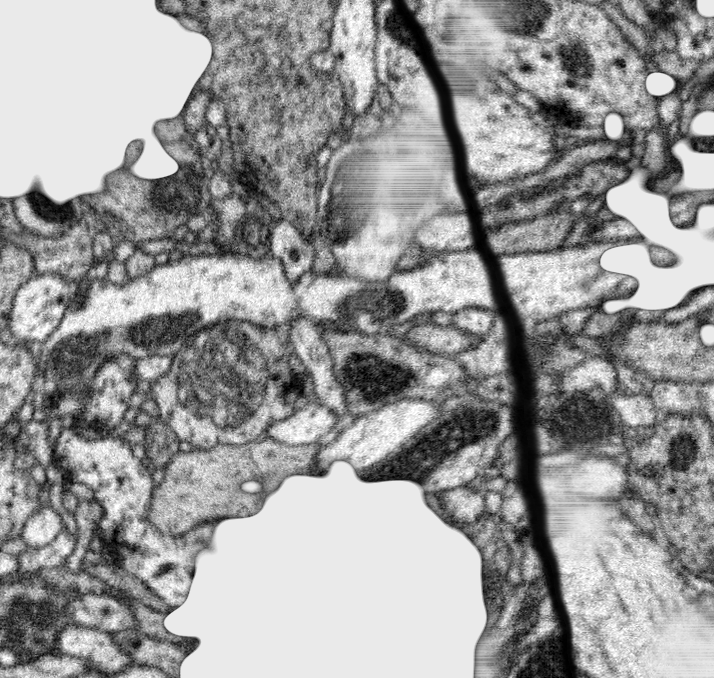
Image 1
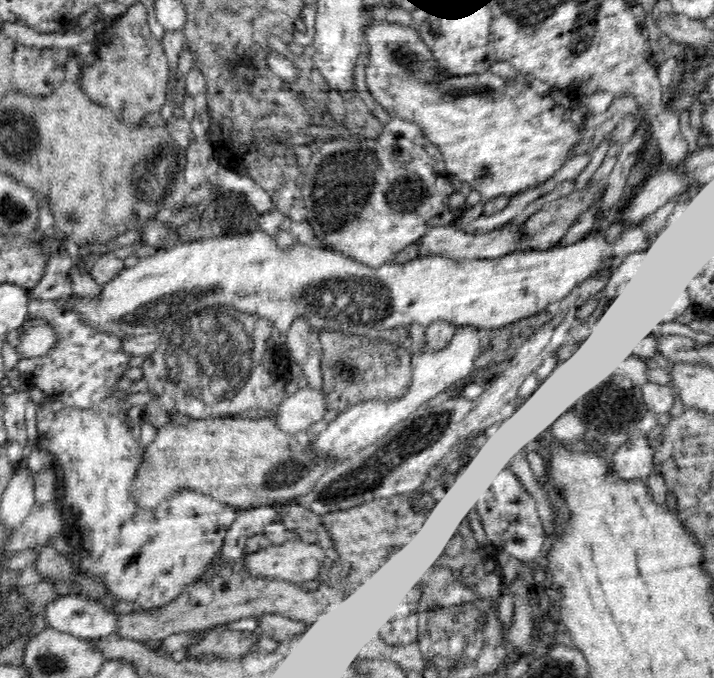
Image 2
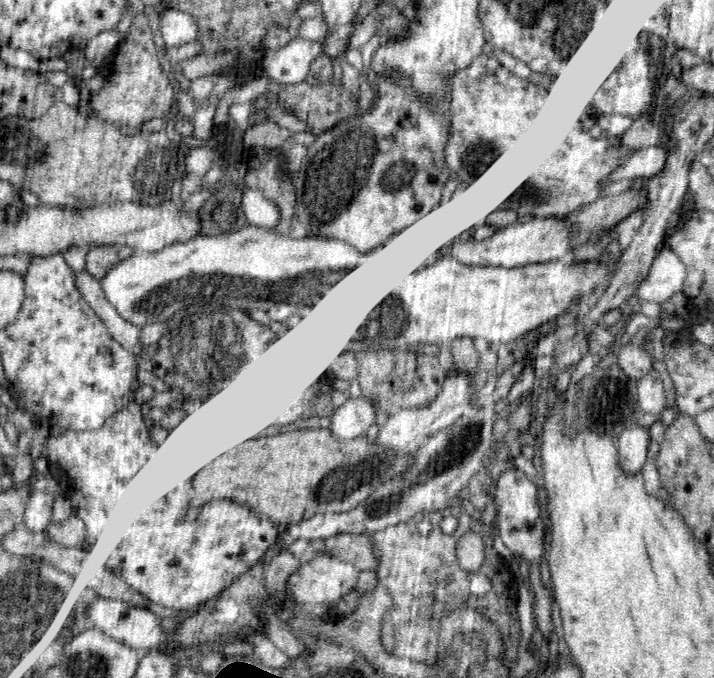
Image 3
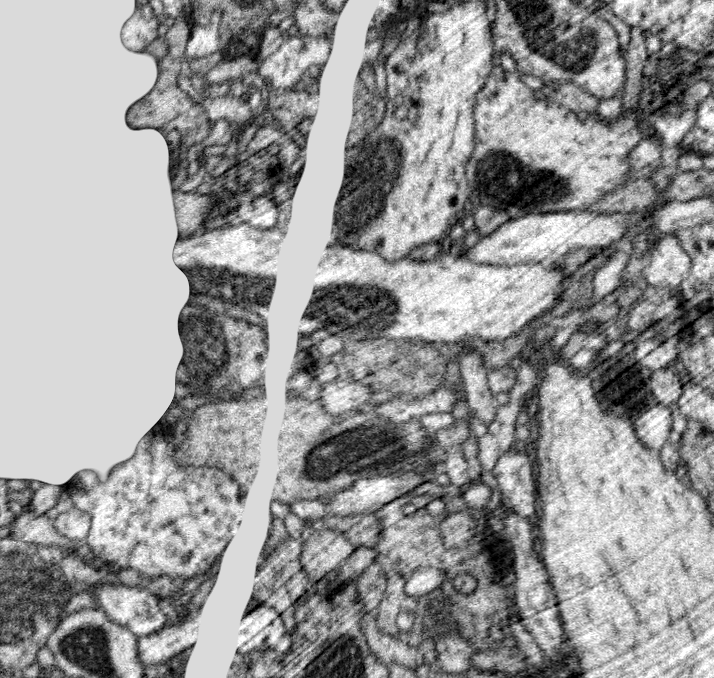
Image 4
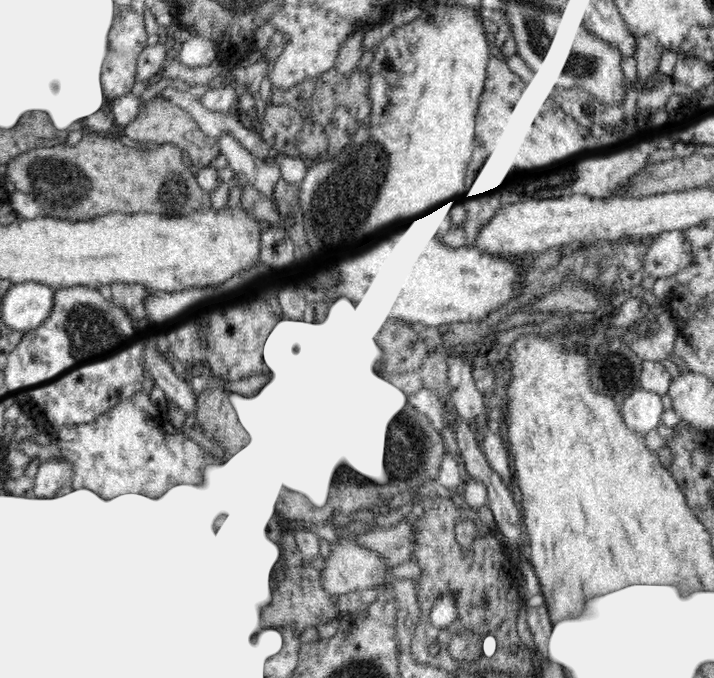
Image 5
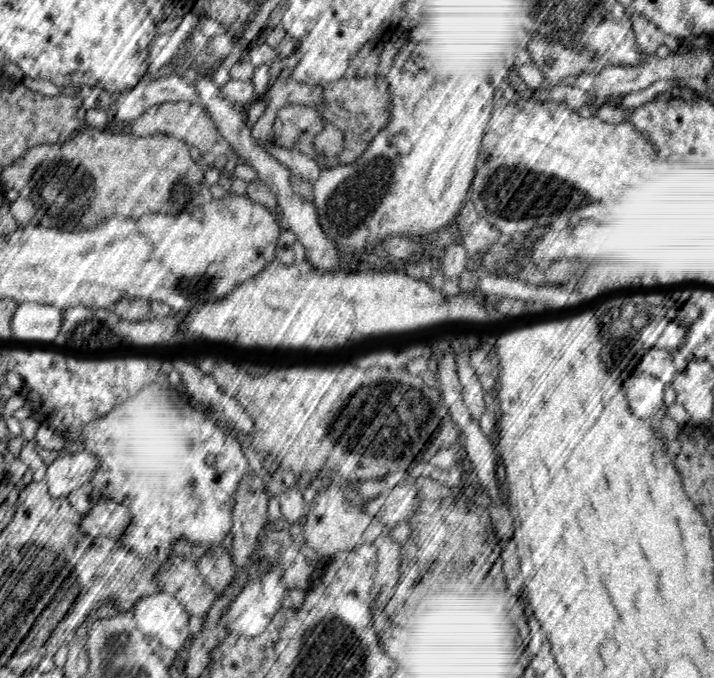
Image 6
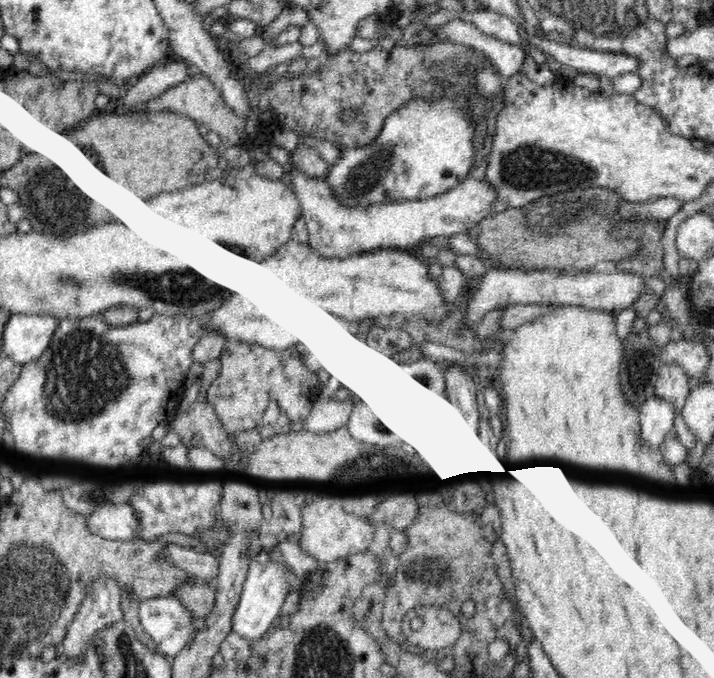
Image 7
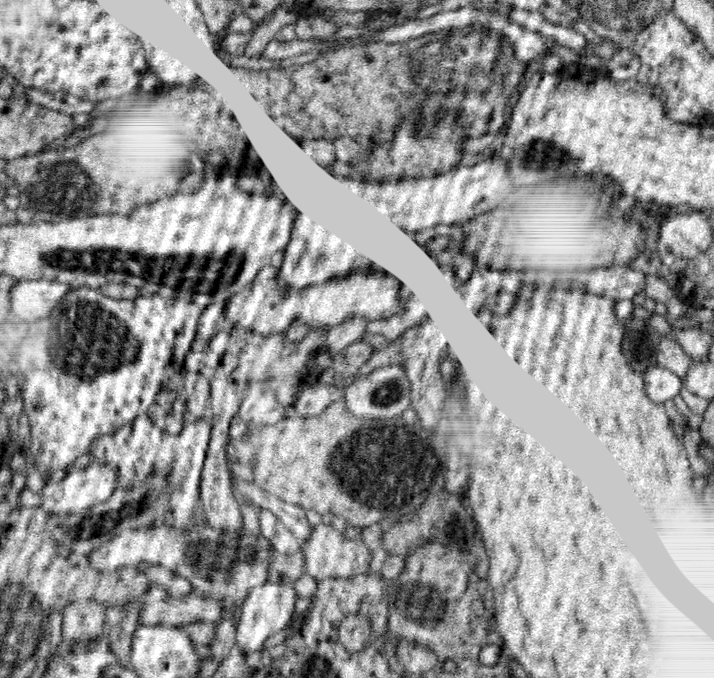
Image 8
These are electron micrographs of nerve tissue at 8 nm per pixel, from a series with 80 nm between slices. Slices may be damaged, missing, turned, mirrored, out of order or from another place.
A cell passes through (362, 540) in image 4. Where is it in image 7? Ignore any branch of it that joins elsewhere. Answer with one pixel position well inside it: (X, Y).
(399, 512)

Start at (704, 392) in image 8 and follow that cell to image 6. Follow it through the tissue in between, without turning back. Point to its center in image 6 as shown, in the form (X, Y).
(693, 387)

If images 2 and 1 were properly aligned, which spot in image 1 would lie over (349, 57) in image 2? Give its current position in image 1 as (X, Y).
(365, 39)

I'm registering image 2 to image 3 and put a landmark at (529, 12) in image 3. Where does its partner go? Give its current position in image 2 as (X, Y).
(540, 16)

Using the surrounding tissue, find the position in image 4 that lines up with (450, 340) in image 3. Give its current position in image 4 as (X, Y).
(452, 336)

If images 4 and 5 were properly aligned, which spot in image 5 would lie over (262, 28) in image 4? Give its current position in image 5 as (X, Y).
(258, 40)

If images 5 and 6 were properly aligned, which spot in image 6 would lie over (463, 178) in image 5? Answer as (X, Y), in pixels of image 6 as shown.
(467, 187)

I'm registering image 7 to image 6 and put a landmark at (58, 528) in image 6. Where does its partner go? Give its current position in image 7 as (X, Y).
(51, 526)

